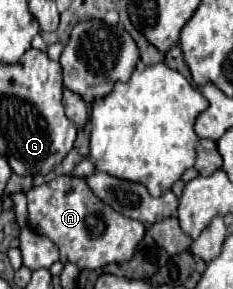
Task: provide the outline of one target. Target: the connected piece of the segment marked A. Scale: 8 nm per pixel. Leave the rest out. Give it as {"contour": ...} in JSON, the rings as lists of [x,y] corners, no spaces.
{"contour":[[[63,175],[39,187],[31,187],[27,191],[27,203],[29,227],[39,235],[47,235],[59,247],[61,263],[71,261],[81,269],[99,269],[113,261],[127,261],[145,233],[145,225],[141,221],[109,209],[109,205],[89,191],[81,177]]]}

